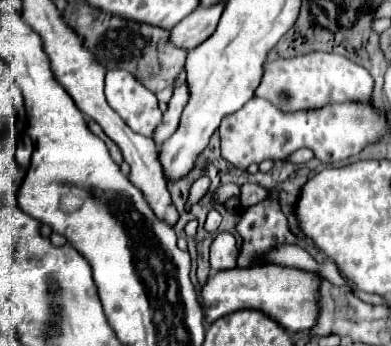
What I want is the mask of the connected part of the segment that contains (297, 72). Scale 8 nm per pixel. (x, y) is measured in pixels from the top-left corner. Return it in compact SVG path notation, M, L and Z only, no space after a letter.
M311 52L293 56L287 60L267 62L263 80L255 90L255 96L267 98L275 104L281 112L305 112L305 110L319 110L327 104L343 104L343 102L357 102L357 104L371 104L373 102L373 78L371 74L359 66L357 62L341 56L341 54L327 54L327 52Z

